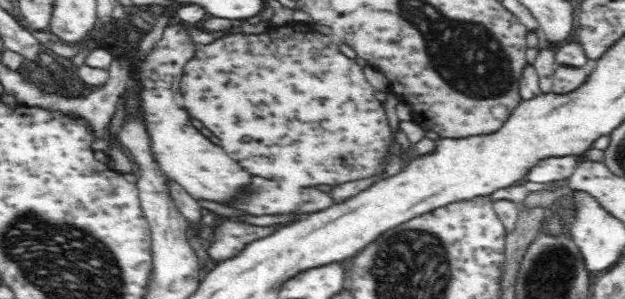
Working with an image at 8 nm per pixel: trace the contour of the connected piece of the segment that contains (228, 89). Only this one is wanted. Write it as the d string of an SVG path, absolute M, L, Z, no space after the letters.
M288 24L279 26L272 32L257 35L244 35L232 33L225 37L218 38L208 45L200 45L199 49L186 64L183 70L179 92L182 92L183 104L187 112L192 112L191 118L204 122L204 128L212 130L214 136L220 138L220 146L240 166L250 172L251 175L261 176L268 180L296 180L300 186L316 186L316 184L328 184L336 186L345 182L352 182L358 179L366 179L376 174L378 166L384 160L384 154L392 147L392 130L384 111L383 103L376 98L376 89L372 87L363 67L358 65L354 59L349 58L340 51L340 40L330 38L317 31L310 32L304 24Z

